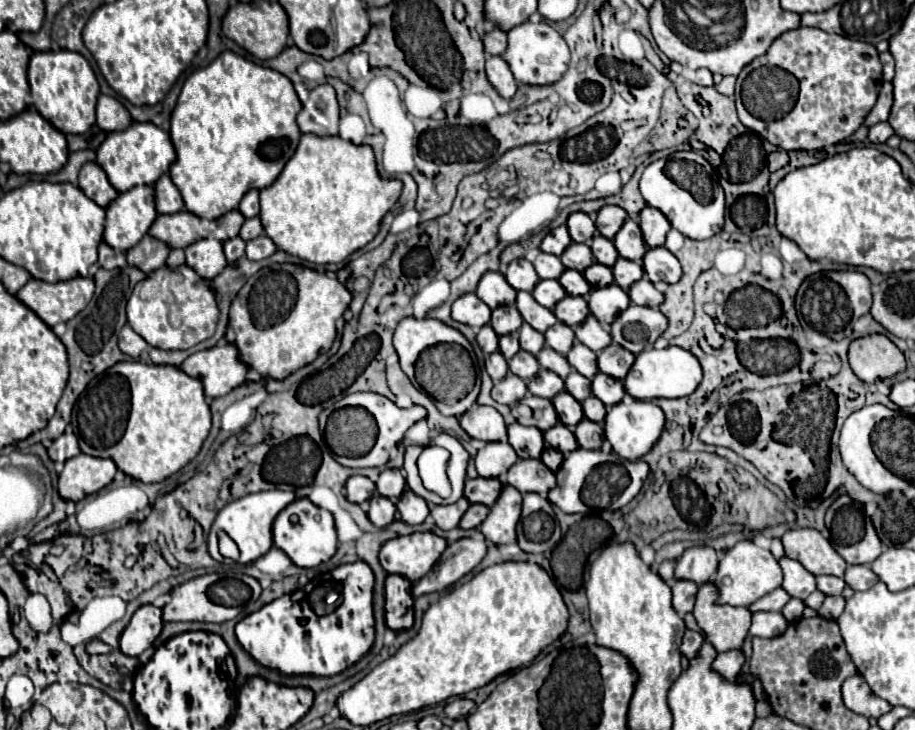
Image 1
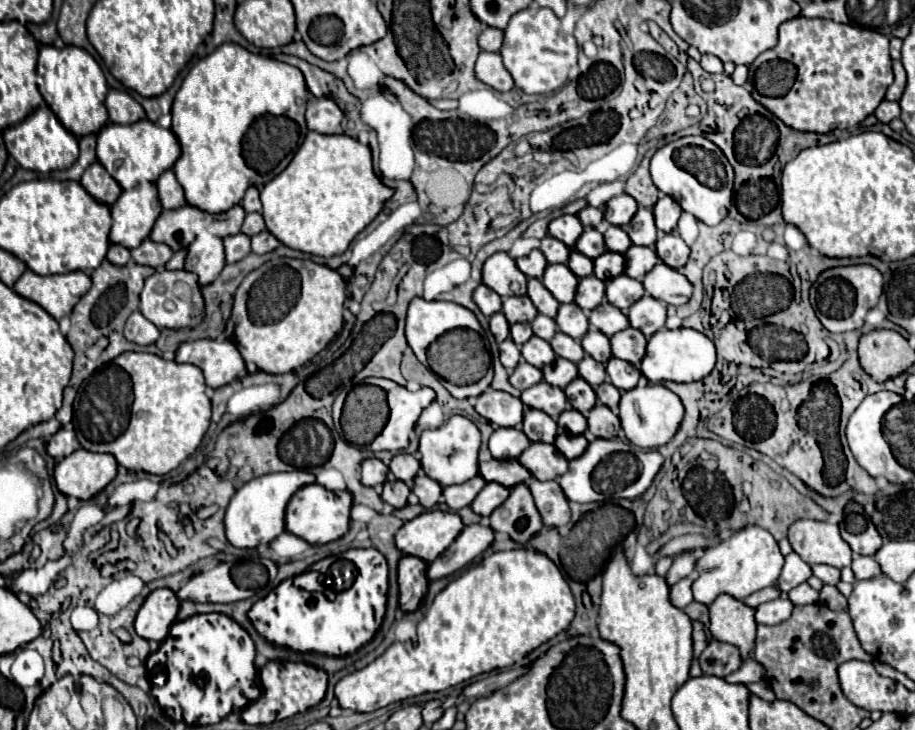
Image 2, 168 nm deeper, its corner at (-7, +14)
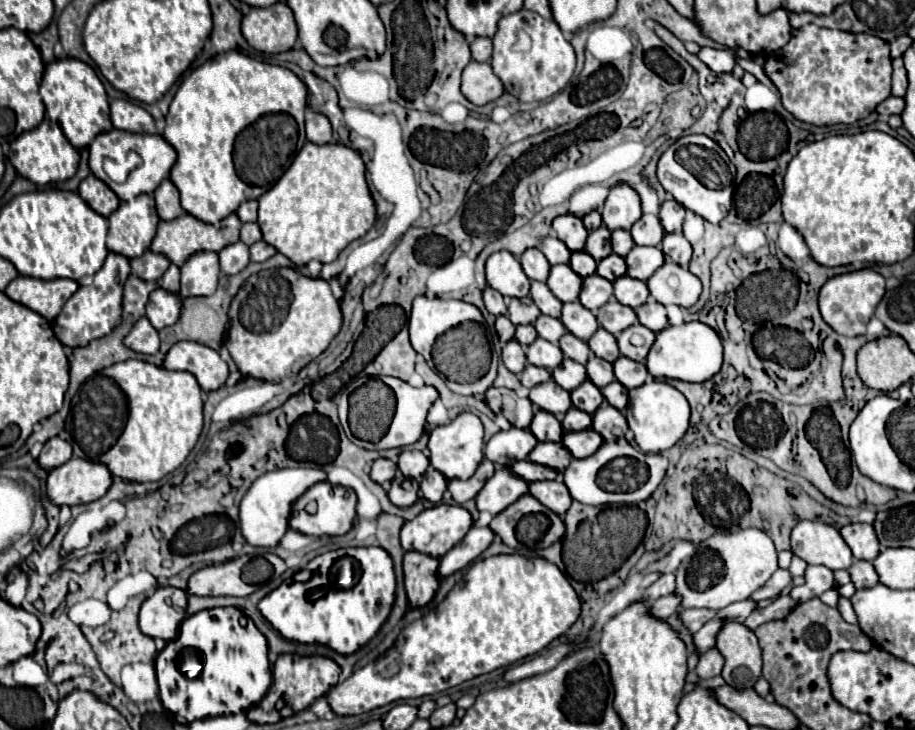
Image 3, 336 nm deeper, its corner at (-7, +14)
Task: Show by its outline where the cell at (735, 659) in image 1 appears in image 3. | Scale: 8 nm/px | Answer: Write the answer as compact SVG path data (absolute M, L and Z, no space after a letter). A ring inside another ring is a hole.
M709 648L707 652L703 652L699 656L697 676L703 678L703 680L713 678L713 676L719 676L721 670L723 670L723 664L725 664L725 658L721 656L721 652L717 648Z

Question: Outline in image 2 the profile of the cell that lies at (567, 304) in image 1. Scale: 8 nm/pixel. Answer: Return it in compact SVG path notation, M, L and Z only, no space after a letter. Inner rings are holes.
M585 276L579 280L575 296L577 306L581 306L583 310L593 310L603 302L603 298L605 298L605 284L599 278Z

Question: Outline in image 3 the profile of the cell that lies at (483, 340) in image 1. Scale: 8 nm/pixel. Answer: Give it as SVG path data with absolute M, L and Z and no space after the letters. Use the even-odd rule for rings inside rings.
M499 316L499 318L495 320L495 330L497 330L497 334L499 334L501 344L509 342L509 340L513 338L513 334L515 334L515 326L511 324L511 320L507 320L507 316Z

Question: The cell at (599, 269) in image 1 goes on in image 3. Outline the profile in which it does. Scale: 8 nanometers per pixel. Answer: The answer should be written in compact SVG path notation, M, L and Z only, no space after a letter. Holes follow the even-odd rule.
M609 254L607 258L603 258L603 260L599 260L599 264L597 264L597 274L599 276L603 276L605 280L609 280L609 282L615 282L619 276L623 276L627 272L627 264L625 264L625 260L621 258L621 256L617 256L617 254Z

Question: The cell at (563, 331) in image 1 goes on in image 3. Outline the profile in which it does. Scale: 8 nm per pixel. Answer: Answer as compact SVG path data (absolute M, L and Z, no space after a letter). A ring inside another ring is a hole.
M567 302L567 304L563 304L561 322L563 322L563 326L573 336L577 336L583 342L587 342L593 336L593 332L599 328L595 314L591 310L587 310L587 308L583 308L579 302Z

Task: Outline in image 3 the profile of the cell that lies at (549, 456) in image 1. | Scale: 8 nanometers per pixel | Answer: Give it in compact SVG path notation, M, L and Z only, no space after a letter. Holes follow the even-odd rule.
M587 428L587 432L565 432L561 442L573 458L587 458L603 444L603 438L595 430Z

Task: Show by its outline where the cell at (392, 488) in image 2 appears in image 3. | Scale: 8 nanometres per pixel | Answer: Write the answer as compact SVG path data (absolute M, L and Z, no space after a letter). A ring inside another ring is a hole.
M397 472L397 476L391 480L391 488L387 494L395 506L407 508L413 502L417 502L417 498L419 498L419 484Z

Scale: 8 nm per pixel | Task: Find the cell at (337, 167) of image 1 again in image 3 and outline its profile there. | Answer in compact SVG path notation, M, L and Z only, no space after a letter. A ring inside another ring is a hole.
M305 142L293 164L277 180L277 184L269 188L263 196L259 196L259 226L265 242L291 258L297 266L303 266L309 260L333 262L349 242L365 236L375 222L377 206L369 192L365 172L365 162L353 148L345 144Z

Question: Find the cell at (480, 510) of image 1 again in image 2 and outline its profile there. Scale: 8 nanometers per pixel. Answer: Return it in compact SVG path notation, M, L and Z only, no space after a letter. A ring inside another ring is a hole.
M485 484L485 488L475 496L471 508L479 516L489 516L497 506L501 506L507 500L509 492L511 490L503 488L501 484Z

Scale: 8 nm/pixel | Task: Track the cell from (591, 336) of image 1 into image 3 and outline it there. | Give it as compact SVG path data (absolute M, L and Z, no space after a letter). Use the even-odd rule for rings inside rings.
M611 296L611 300L603 308L599 308L595 312L595 316L597 316L599 326L603 326L613 336L621 334L625 328L629 328L631 324L637 322L637 314L631 308L619 304L613 296Z

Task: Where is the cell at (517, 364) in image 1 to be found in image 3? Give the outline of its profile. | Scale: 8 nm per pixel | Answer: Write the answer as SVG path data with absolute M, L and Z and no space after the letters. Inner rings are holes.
M537 338L533 344L529 344L525 348L525 356L527 356L527 362L533 364L533 366L541 366L541 368L557 368L563 360L563 352L559 346L543 340L543 338Z

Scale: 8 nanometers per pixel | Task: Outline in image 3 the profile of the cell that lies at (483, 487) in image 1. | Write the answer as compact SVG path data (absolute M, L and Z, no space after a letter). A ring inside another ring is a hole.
M519 460L515 464L509 466L511 474L517 476L517 478L523 478L525 482L537 482L537 480L553 480L557 476L555 470L551 468L543 468L535 462L529 462L529 460Z

